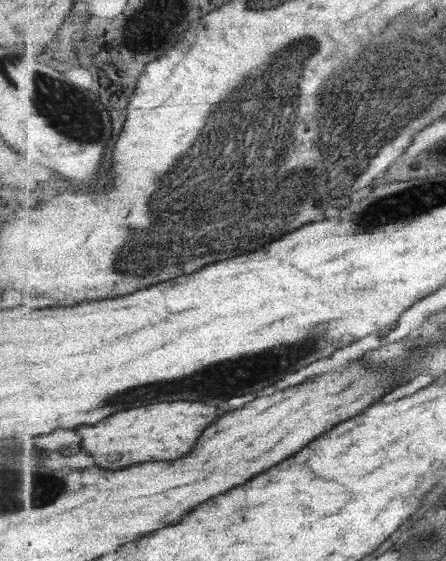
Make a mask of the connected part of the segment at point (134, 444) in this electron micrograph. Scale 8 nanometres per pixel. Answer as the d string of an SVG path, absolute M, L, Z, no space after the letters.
M156 403L130 411L122 411L112 415L104 423L96 427L80 427L84 449L94 455L96 465L108 467L109 470L121 470L130 465L146 463L146 461L174 461L186 457L200 435L220 417L218 407L210 407L206 403Z

